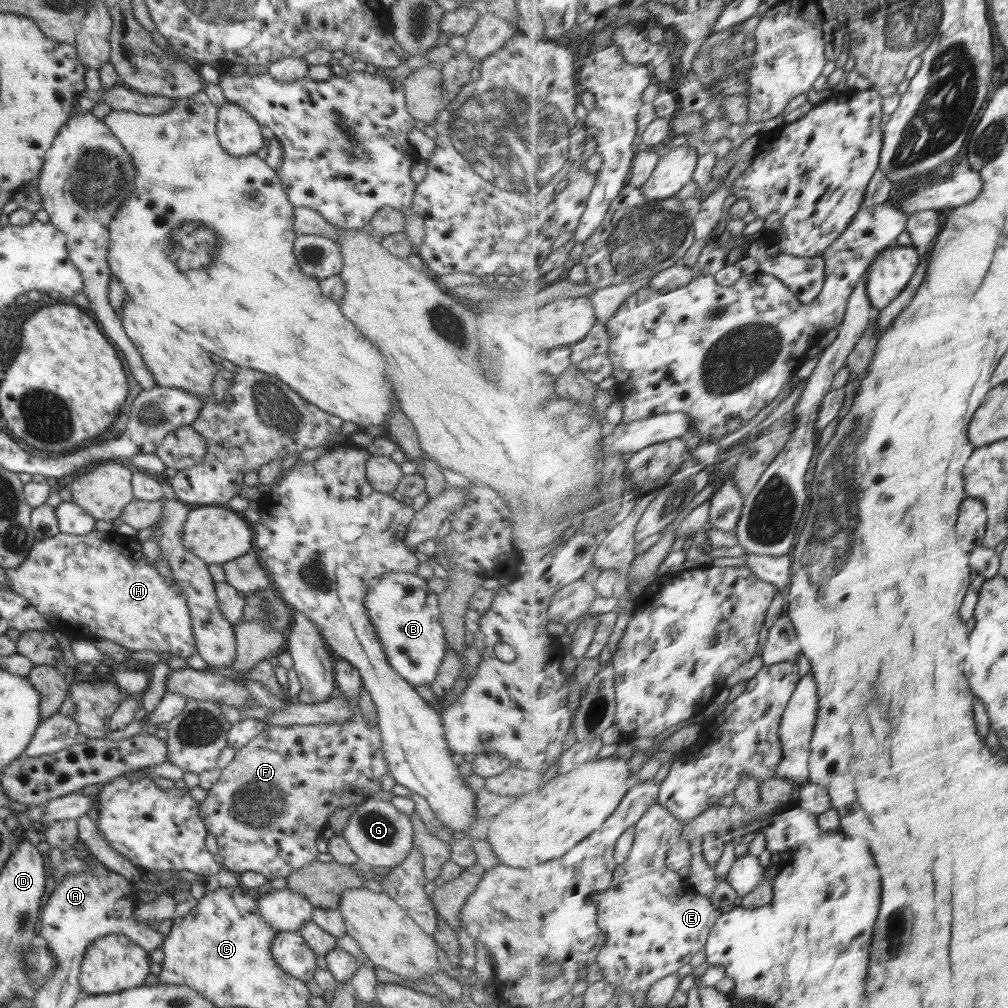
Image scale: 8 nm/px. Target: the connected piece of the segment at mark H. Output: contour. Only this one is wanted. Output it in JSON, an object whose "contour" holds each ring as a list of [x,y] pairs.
{"contour":[[[94,529],[90,534],[75,535],[75,534],[64,534],[58,533],[50,538],[43,538],[42,540],[37,539],[24,559],[24,562],[20,566],[13,569],[5,569],[6,582],[8,585],[8,591],[14,592],[20,595],[20,597],[26,598],[26,601],[30,605],[34,606],[34,609],[42,615],[46,622],[50,623],[52,630],[58,630],[63,635],[75,640],[75,639],[88,639],[89,641],[96,642],[100,638],[106,640],[112,640],[114,644],[120,645],[127,652],[141,652],[151,651],[154,653],[170,653],[174,658],[188,659],[192,653],[196,653],[195,638],[192,634],[190,624],[190,610],[184,600],[184,594],[180,587],[174,584],[168,584],[164,582],[164,577],[158,573],[156,567],[148,565],[146,561],[146,555],[142,551],[142,545],[137,541],[136,538],[126,537],[118,534],[116,531],[110,531],[104,533]]]}

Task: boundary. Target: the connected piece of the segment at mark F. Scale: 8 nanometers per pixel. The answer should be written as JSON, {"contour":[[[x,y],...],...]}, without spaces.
{"contour":[[[358,702],[348,703],[354,716],[346,724],[268,727],[238,749],[234,759],[221,770],[220,778],[199,803],[199,815],[207,832],[214,834],[217,840],[219,854],[225,858],[223,869],[235,874],[258,872],[268,881],[286,877],[317,860],[316,840],[328,826],[328,818],[334,810],[361,805],[369,796],[380,792],[381,778],[389,770],[378,725],[364,718]]]}

